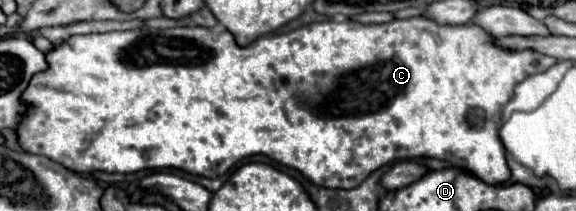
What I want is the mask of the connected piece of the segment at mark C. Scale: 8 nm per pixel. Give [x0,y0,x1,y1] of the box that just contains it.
[18,18,556,188]

